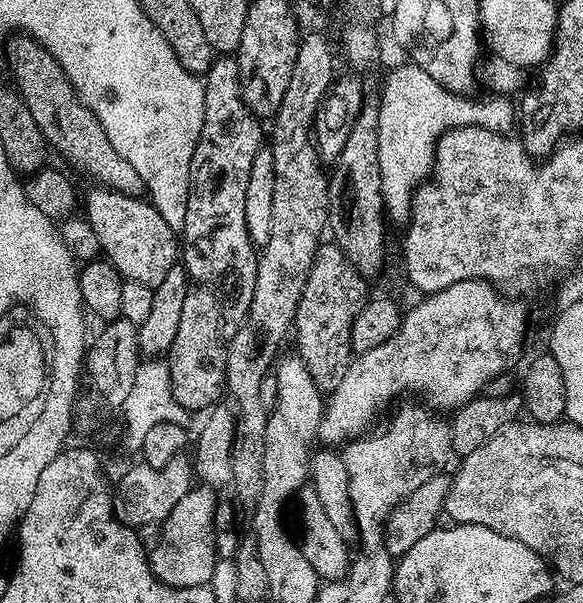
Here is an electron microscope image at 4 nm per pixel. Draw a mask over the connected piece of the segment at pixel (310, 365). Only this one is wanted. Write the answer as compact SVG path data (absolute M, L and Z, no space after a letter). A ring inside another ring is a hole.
M335 242L320 245L306 277L301 299L298 301L294 322L298 358L306 365L306 373L314 377L314 385L321 393L330 393L342 385L348 366L352 364L352 323L370 298L365 276L359 275L354 265Z

